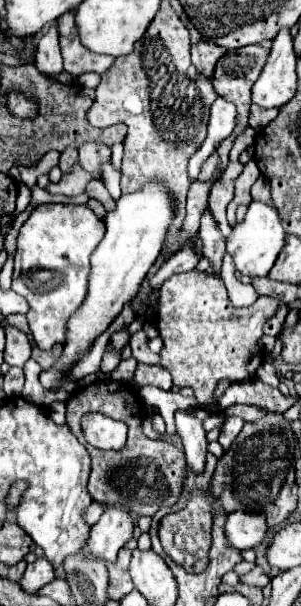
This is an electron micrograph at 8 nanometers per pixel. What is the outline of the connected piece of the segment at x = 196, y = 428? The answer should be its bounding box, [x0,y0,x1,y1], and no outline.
[174,408,208,472]

